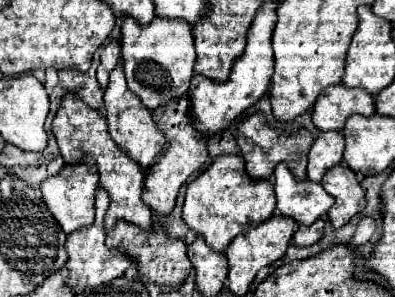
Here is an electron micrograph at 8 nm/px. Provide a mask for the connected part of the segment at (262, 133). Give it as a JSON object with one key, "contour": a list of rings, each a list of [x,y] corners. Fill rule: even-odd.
{"contour":[[[253,114],[253,116],[247,116],[239,124],[237,144],[241,148],[241,156],[245,158],[245,168],[247,168],[247,174],[251,176],[251,180],[269,180],[279,162],[287,162],[289,169],[294,172],[297,179],[305,180],[307,178],[307,174],[305,174],[307,154],[313,144],[313,136],[307,130],[299,130],[297,134],[291,134],[291,136],[281,134],[281,132],[269,128],[261,114]]]}

